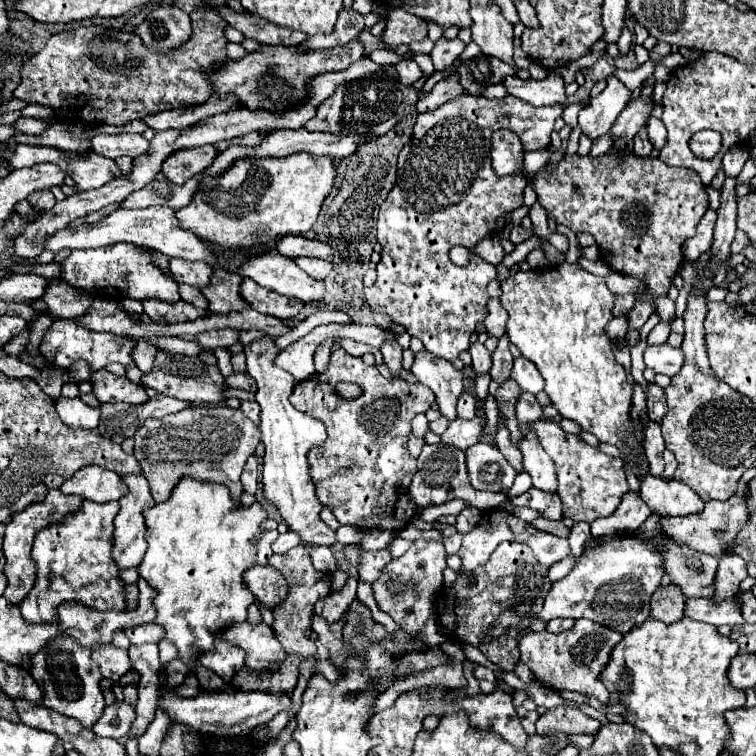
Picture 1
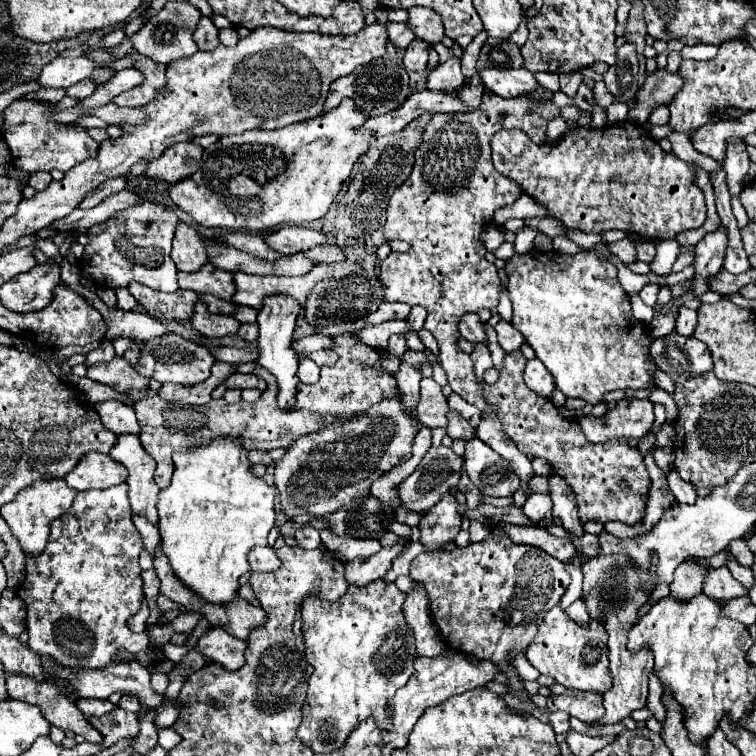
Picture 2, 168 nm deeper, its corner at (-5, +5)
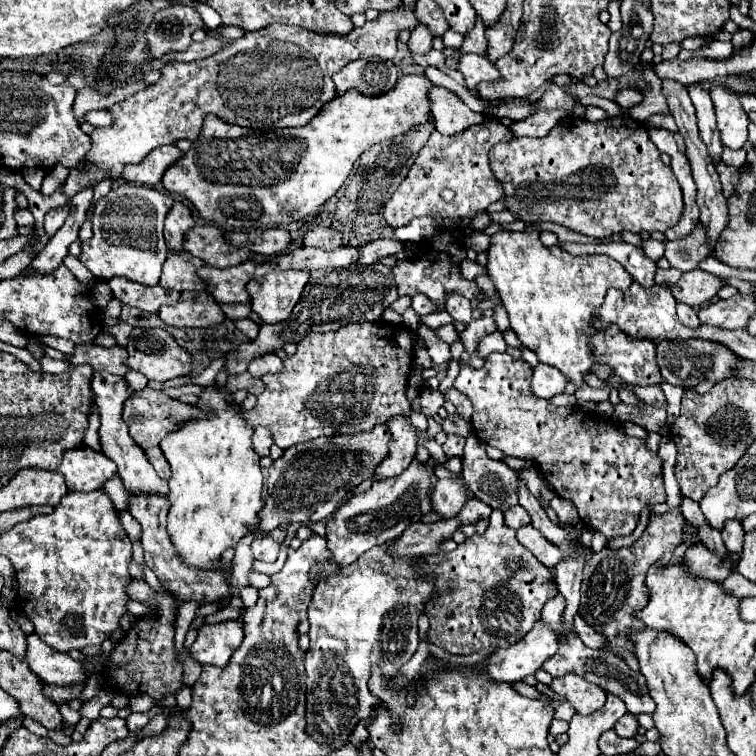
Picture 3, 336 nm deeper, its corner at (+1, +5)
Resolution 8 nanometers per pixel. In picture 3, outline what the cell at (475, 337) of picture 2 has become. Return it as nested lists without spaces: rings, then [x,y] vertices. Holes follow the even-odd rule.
[[[449,295],[447,297],[447,303],[445,303],[445,309],[447,313],[453,317],[453,321],[459,321],[459,323],[465,323],[469,325],[471,323],[471,305],[465,297],[459,297],[459,295]]]

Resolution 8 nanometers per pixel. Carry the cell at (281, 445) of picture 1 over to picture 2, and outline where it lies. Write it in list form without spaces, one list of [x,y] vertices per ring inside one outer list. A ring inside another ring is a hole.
[[[269,295],[269,297],[265,297],[263,307],[259,309],[259,315],[257,315],[259,365],[277,377],[277,385],[279,385],[279,397],[277,399],[279,399],[281,409],[293,409],[293,403],[295,403],[295,393],[297,393],[297,383],[299,383],[295,373],[297,373],[299,359],[291,349],[291,341],[293,341],[293,331],[295,331],[295,319],[297,319],[301,309],[303,309],[303,305],[299,301],[295,301],[293,297]]]

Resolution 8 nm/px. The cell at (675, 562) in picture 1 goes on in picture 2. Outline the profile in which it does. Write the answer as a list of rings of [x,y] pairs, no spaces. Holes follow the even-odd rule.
[[[719,567],[707,573],[707,583],[703,585],[703,593],[719,601],[729,601],[747,595],[747,589],[729,573],[727,567]]]

